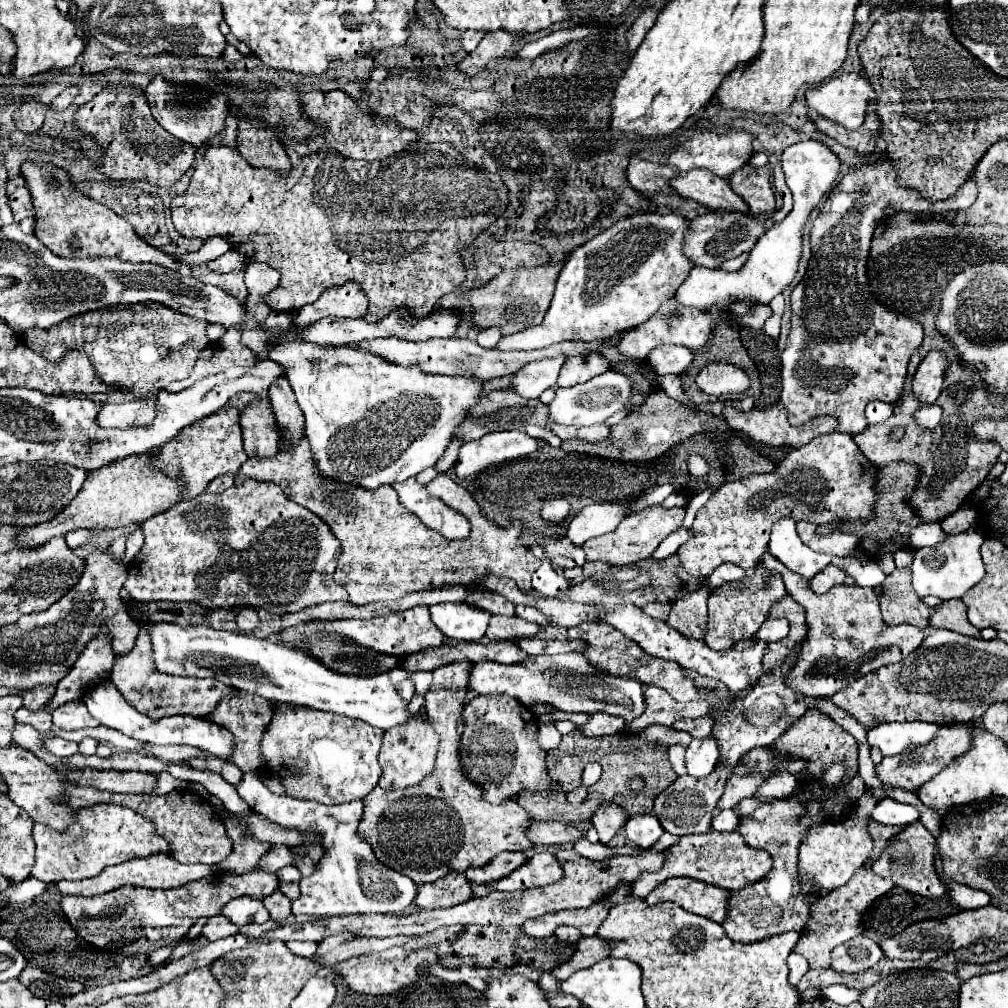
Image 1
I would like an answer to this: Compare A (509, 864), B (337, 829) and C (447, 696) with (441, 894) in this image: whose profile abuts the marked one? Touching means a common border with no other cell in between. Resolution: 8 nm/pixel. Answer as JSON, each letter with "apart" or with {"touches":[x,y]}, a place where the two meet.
{"A":{"touches":[466,878]},"B":{"touches":[415,894]},"C":{"touches":[441,876]}}

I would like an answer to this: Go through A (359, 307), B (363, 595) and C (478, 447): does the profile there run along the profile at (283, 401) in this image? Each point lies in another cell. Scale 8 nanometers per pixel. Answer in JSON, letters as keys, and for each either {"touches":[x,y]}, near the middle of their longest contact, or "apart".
{"A":"apart","B":{"touches":[295,444]},"C":"apart"}

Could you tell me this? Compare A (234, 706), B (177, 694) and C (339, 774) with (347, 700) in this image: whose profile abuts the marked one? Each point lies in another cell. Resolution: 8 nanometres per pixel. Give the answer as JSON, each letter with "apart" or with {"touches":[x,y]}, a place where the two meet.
{"A":{"touches":[257,695]},"B":{"touches":[179,674]},"C":{"touches":[335,713]}}

